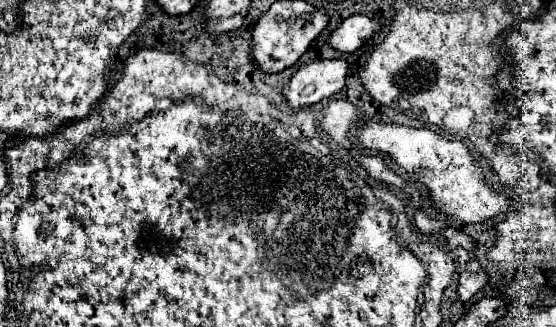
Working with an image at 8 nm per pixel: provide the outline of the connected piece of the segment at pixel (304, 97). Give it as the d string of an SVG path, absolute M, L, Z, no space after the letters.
M341 59L303 63L281 89L281 93L291 109L317 105L319 101L329 99L343 89L347 69L347 61Z

